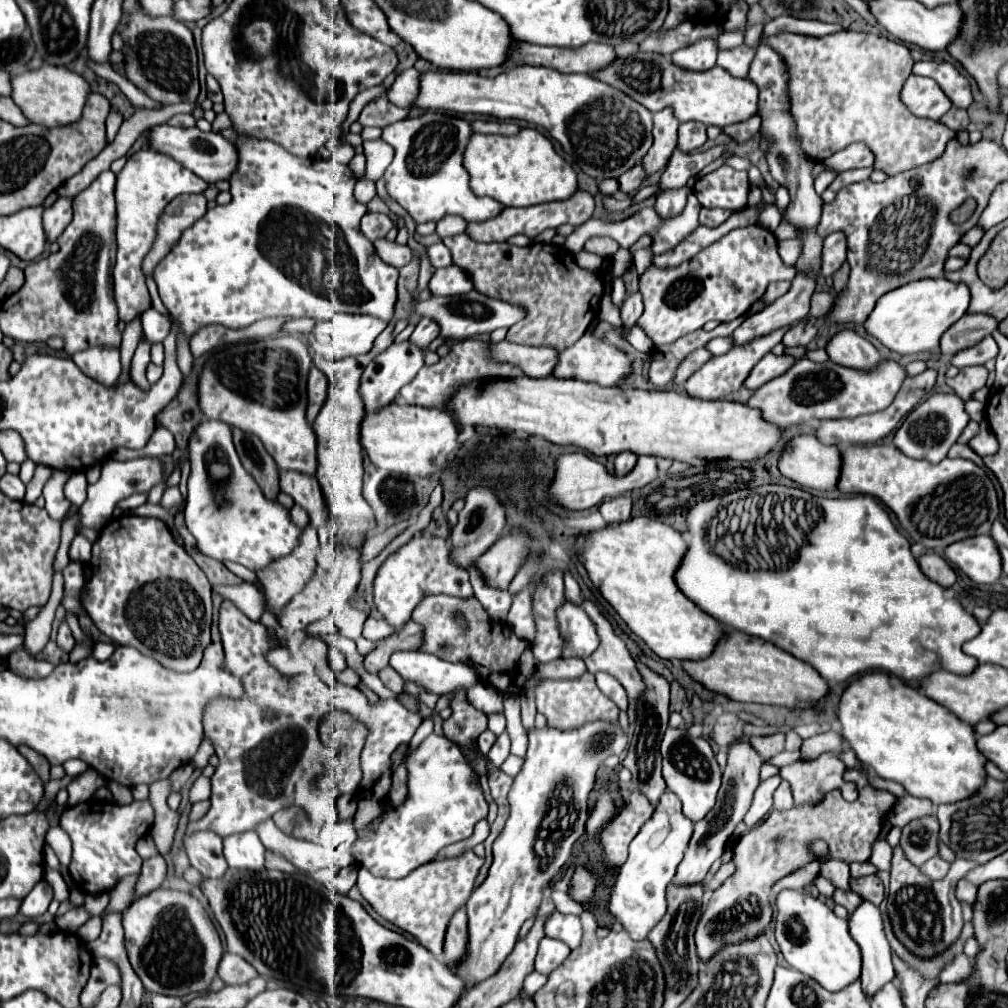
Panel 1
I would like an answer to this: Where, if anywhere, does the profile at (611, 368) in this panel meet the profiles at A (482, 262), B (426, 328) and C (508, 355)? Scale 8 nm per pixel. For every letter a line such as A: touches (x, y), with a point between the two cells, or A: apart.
A: touches (574, 342)
B: apart
C: touches (557, 363)

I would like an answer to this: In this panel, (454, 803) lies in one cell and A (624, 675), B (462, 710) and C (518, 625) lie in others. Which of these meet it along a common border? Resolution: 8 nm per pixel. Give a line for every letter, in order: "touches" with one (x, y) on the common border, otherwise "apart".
A: apart
B: touches (451, 741)
C: apart

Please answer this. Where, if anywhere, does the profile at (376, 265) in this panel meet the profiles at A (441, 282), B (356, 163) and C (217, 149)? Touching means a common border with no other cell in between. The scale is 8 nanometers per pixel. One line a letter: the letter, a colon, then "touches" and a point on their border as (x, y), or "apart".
A: apart
B: touches (353, 173)
C: touches (237, 159)

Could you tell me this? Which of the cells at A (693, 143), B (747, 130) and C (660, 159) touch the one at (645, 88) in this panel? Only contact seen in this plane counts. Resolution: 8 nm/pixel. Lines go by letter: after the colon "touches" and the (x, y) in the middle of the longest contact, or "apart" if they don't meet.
A: touches (695, 121)
B: touches (739, 121)
C: touches (672, 113)

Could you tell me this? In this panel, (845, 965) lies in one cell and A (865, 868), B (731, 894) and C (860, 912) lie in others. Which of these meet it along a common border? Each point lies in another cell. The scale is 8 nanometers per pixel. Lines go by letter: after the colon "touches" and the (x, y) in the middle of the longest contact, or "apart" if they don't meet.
A: apart
B: touches (772, 911)
C: touches (857, 946)

